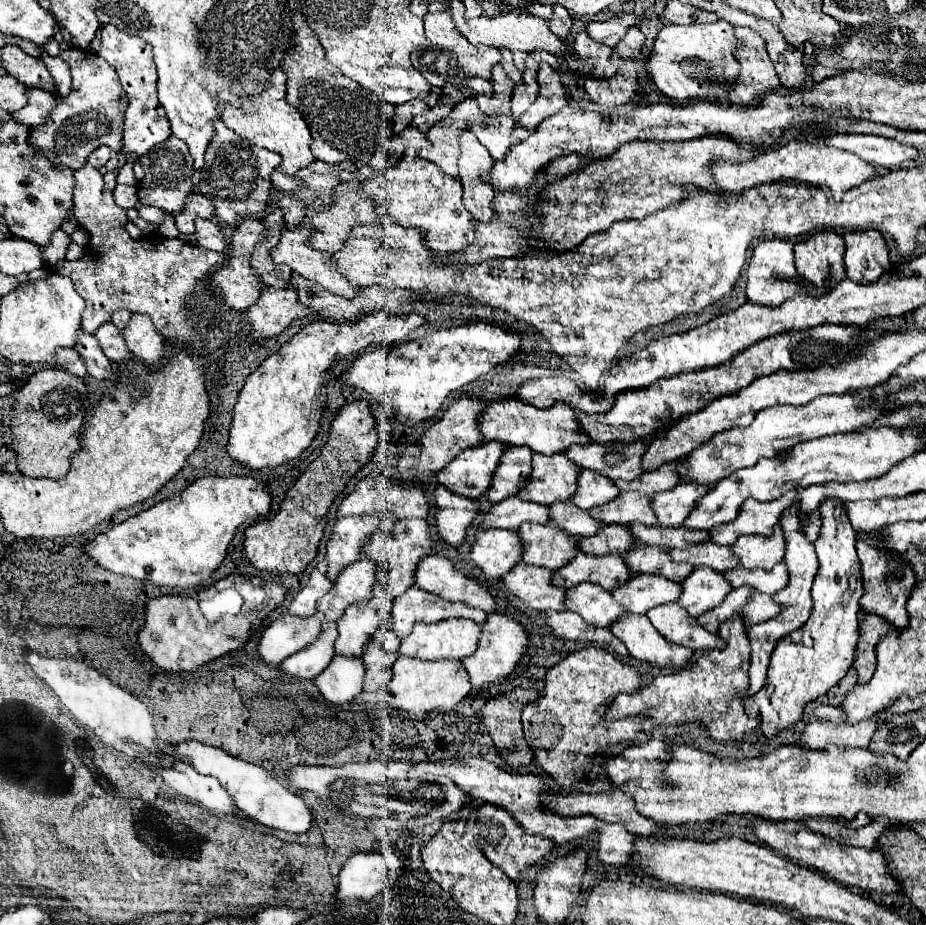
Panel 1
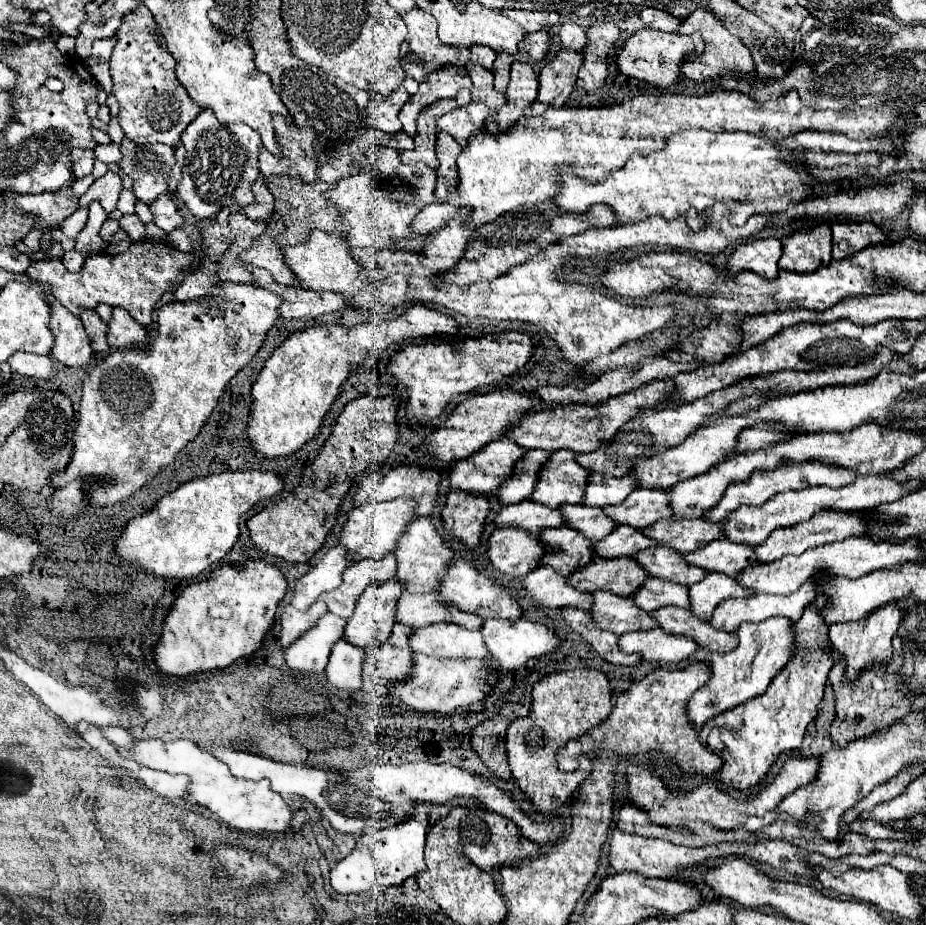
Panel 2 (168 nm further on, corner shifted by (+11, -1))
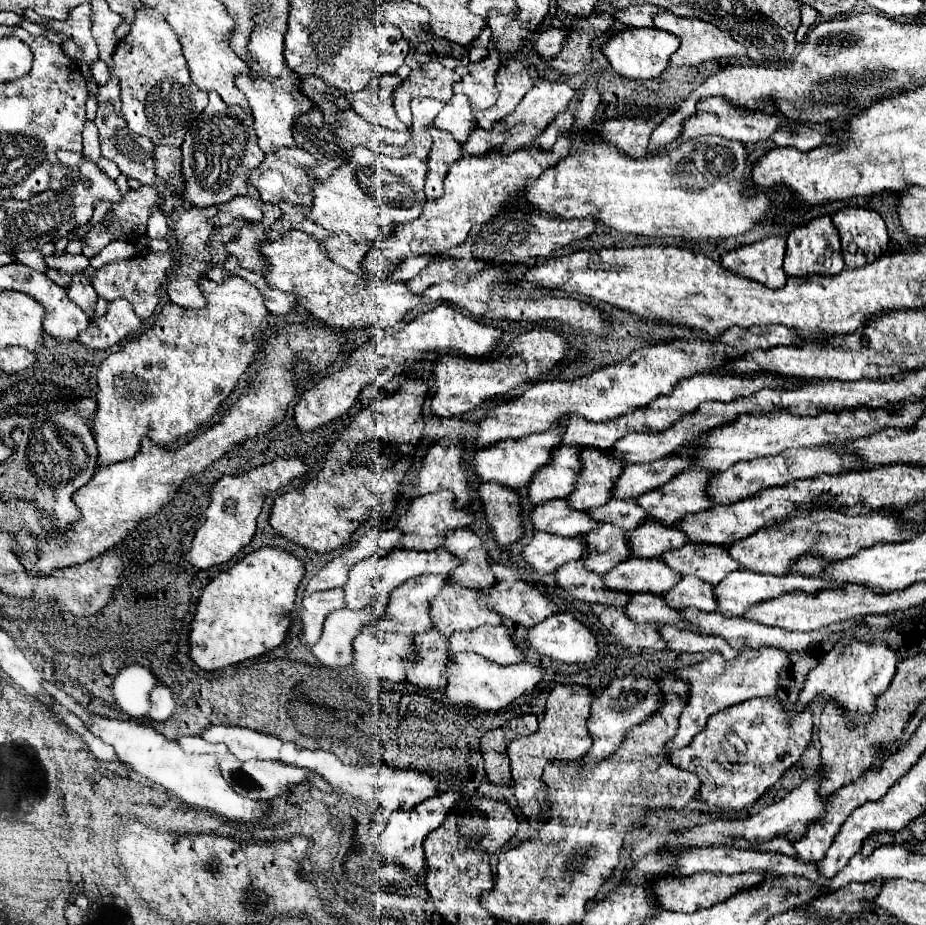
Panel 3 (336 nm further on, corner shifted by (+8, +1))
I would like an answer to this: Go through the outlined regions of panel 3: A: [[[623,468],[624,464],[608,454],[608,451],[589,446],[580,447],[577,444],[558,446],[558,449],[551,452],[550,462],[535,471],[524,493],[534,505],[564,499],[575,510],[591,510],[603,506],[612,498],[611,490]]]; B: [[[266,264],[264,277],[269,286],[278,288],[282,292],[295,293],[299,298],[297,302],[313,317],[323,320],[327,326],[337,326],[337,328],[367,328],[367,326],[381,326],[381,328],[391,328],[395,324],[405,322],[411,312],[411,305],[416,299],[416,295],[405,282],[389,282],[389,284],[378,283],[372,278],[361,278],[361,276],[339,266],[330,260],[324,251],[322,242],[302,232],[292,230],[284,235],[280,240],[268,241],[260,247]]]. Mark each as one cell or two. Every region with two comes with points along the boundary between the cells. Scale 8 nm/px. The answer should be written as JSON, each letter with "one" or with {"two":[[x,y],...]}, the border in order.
{"A":{"two":[[582,447],[578,452],[581,466],[576,482],[573,489],[563,498]]},"B":"one"}

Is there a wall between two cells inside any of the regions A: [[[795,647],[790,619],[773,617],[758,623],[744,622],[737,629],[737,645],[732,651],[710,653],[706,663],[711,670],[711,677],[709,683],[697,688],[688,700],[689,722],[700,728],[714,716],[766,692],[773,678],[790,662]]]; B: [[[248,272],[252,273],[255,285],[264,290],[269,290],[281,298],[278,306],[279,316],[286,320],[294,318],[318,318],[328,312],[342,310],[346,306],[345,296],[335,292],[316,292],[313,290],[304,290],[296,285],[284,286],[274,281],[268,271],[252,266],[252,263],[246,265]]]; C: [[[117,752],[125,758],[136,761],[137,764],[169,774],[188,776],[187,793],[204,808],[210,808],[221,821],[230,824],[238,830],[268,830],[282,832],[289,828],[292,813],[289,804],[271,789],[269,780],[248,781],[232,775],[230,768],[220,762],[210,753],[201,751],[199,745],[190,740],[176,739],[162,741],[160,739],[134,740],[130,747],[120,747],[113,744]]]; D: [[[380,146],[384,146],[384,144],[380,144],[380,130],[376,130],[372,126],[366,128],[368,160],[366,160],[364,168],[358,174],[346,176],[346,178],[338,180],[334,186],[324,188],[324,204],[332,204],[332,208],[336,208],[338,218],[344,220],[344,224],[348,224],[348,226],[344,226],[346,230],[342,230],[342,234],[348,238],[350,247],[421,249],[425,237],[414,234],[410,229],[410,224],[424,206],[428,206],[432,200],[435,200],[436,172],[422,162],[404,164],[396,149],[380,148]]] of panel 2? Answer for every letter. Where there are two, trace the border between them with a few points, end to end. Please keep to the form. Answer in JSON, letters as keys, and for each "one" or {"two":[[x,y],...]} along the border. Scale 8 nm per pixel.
{"A":"one","B":"one","C":"one","D":"one"}

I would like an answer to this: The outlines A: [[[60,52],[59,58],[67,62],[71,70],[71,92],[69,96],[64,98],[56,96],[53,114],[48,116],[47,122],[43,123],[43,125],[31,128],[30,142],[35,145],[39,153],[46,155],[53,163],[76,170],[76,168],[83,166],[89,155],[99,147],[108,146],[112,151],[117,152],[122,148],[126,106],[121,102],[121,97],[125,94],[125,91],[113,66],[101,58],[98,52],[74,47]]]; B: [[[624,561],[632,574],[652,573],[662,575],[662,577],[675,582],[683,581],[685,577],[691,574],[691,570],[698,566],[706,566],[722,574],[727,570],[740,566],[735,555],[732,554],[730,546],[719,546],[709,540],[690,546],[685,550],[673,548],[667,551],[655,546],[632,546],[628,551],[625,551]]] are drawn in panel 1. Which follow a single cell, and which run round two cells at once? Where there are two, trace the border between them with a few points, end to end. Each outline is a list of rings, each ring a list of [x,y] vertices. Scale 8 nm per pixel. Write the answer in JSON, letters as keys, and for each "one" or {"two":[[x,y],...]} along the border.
{"A":"one","B":{"two":[[668,551],[668,556],[672,560],[690,563],[694,567]]}}

